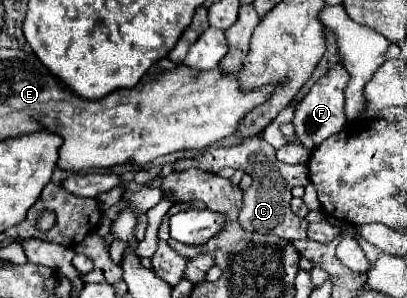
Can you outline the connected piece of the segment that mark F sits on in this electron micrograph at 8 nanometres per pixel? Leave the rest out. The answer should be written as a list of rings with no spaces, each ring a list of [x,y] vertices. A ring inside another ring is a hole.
[[[335,64],[335,68],[331,72],[327,72],[323,78],[319,78],[313,84],[313,88],[305,94],[305,98],[297,104],[291,124],[295,126],[299,140],[309,150],[315,150],[323,140],[341,132],[343,126],[347,124],[347,118],[345,118],[345,86],[347,86],[347,82],[349,82],[349,72],[345,72],[345,68],[341,64]]]

